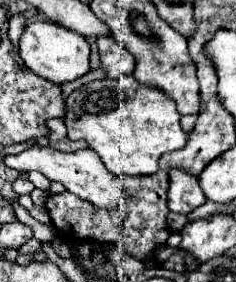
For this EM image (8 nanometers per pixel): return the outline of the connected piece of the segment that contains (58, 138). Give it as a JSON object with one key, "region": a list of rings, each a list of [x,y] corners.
{"region":[[[53,118],[47,122],[51,134],[49,134],[49,146],[61,150],[61,152],[77,152],[81,148],[87,148],[87,142],[85,140],[79,140],[79,142],[71,142],[67,138],[67,126],[63,122],[63,118]]]}

